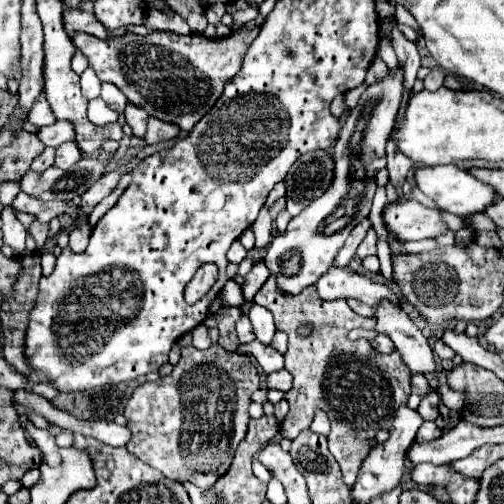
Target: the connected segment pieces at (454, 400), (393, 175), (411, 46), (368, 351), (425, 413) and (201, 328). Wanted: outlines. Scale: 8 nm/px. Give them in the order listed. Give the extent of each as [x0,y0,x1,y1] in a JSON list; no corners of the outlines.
[[437,370,463,410],[387,140,413,188],[391,16,421,106],[255,274,411,486],[417,386,439,420],[191,324,211,350]]

